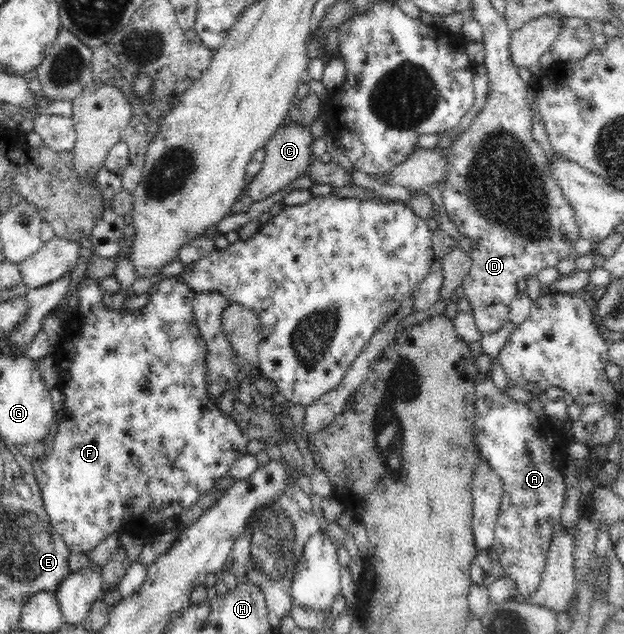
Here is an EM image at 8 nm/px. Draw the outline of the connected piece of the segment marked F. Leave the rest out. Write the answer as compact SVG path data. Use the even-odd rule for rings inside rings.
M85 275L85 278L78 284L77 291L79 307L72 310L71 317L62 326L62 341L56 347L54 353L58 372L57 386L66 396L62 407L57 432L53 439L52 452L42 454L31 459L33 474L38 480L44 510L52 522L53 533L60 535L66 542L70 552L86 553L92 552L96 545L108 539L113 533L122 529L124 525L132 523L132 519L142 521L142 531L160 533L163 524L168 519L178 521L180 515L190 509L192 505L208 493L214 485L227 475L228 470L242 457L246 455L248 440L242 435L240 428L231 416L226 416L218 408L218 401L212 399L206 389L207 365L206 355L208 349L200 335L200 330L195 324L193 316L193 299L196 292L178 276L162 279L156 282L149 290L148 303L138 311L125 312L122 309L108 309L103 302L104 293L101 290L100 281L92 280ZM142 383L148 383L148 393L142 393Z

